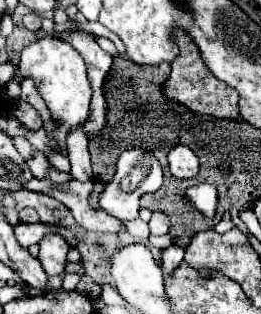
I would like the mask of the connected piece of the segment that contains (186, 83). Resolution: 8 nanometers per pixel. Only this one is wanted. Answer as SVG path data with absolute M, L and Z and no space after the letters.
M174 28L172 38L178 44L180 54L172 62L170 78L162 84L162 94L168 100L182 104L196 114L208 114L208 116L214 116L214 118L230 118L230 120L238 118L240 116L240 112L238 112L238 100L240 100L238 92L230 86L226 86L222 80L214 78L214 74L206 68L198 46L192 42L192 38L182 28Z

